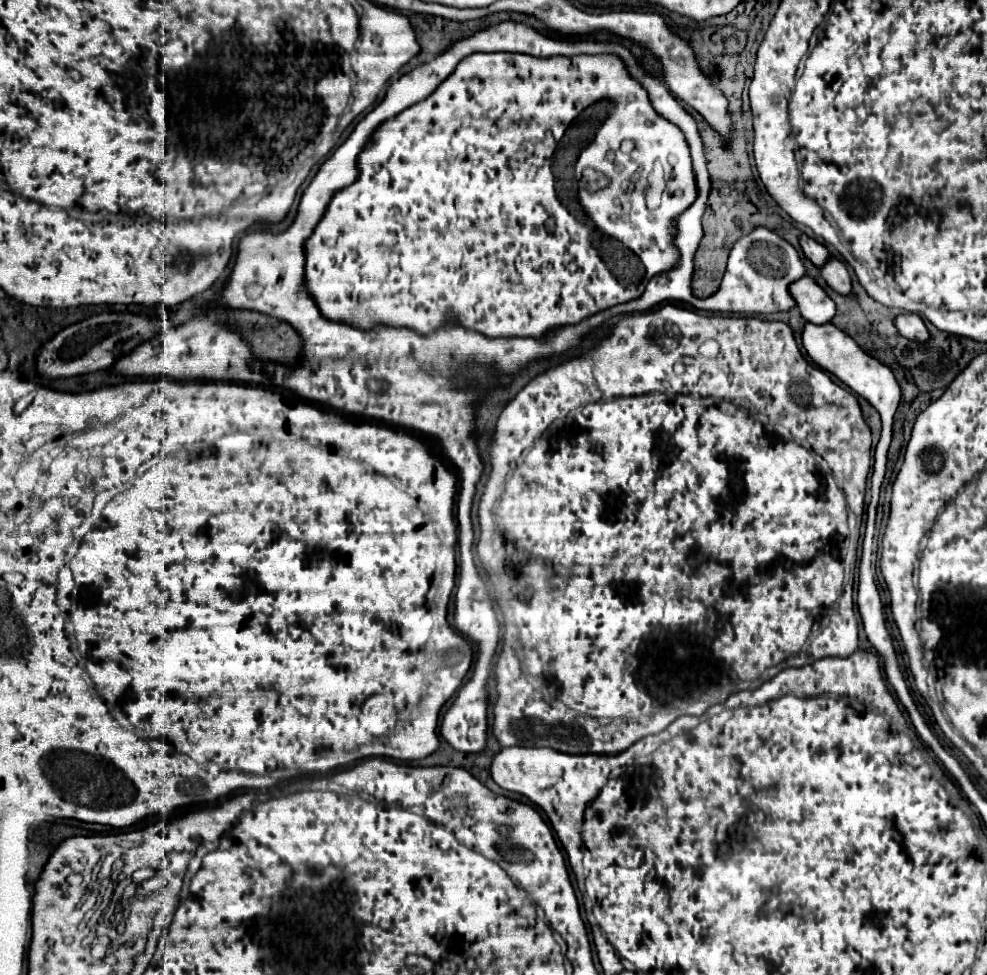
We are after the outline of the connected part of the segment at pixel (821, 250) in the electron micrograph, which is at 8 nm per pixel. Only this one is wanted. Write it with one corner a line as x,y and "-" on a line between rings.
802,235
802,237
800,237
800,245
802,245
802,251
806,253
806,257
808,257
816,267
822,267
822,263
832,257
830,251
826,249
826,245
810,239
808,235

